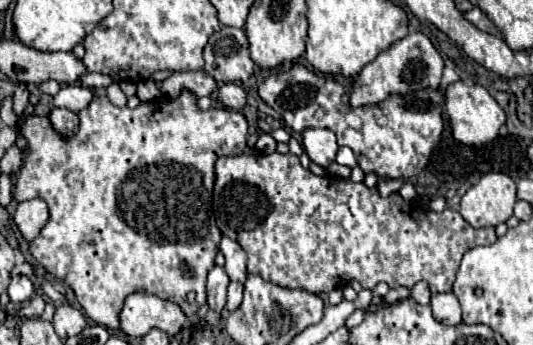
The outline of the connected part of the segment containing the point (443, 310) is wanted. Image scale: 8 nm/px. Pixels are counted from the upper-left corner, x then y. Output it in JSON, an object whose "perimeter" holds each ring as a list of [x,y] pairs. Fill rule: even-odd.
{"perimeter":[[[446,292],[446,294],[432,294],[432,312],[434,312],[434,318],[442,324],[460,324],[462,322],[462,316],[460,316],[460,304],[458,304],[458,298],[452,294],[452,292]]]}

